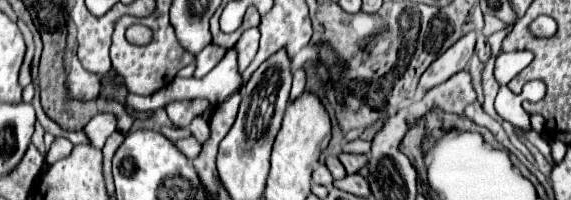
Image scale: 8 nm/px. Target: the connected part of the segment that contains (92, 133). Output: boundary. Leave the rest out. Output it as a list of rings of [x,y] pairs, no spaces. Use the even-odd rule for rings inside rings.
[[[97,114],[95,118],[89,120],[85,126],[85,134],[89,136],[91,144],[95,148],[103,148],[105,140],[117,130],[117,116],[113,114]]]

